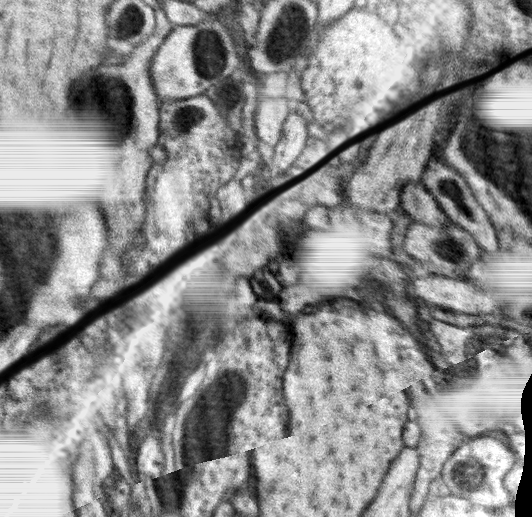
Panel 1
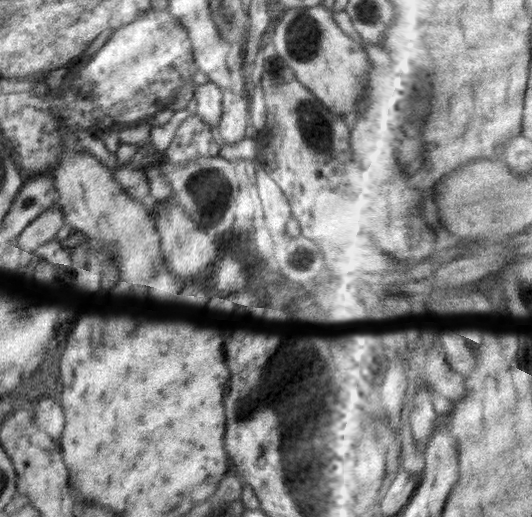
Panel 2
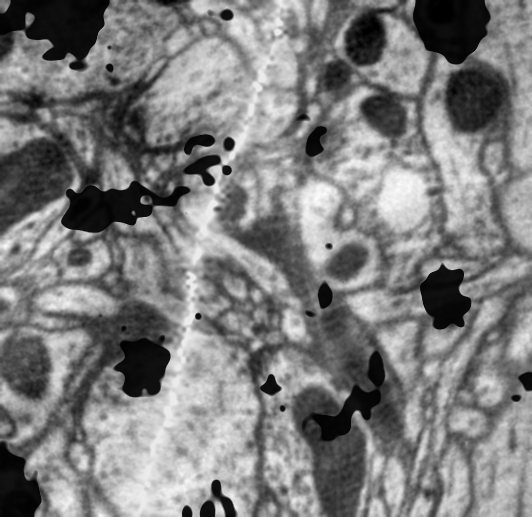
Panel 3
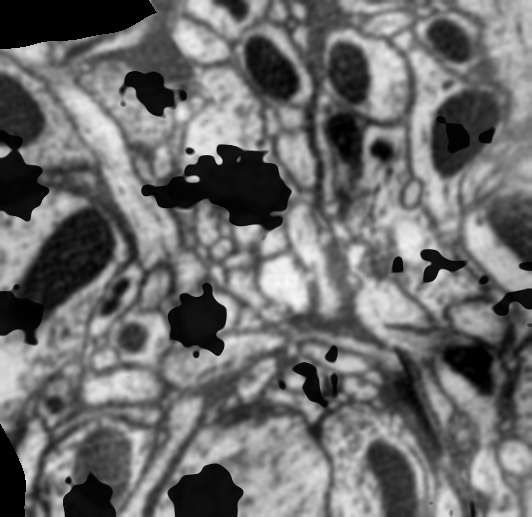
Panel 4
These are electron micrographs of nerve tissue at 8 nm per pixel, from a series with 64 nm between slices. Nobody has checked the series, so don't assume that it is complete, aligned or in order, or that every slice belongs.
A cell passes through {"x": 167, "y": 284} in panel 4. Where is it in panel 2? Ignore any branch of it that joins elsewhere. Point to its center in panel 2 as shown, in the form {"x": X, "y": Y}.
{"x": 48, "y": 227}

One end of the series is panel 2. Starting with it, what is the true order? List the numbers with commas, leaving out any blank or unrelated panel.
2, 3, 1, 4

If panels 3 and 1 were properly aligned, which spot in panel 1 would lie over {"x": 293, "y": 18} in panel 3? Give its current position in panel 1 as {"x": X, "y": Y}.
{"x": 275, "y": 37}

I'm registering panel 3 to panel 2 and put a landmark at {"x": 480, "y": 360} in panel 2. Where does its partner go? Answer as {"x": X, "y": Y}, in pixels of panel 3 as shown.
{"x": 500, "y": 394}

